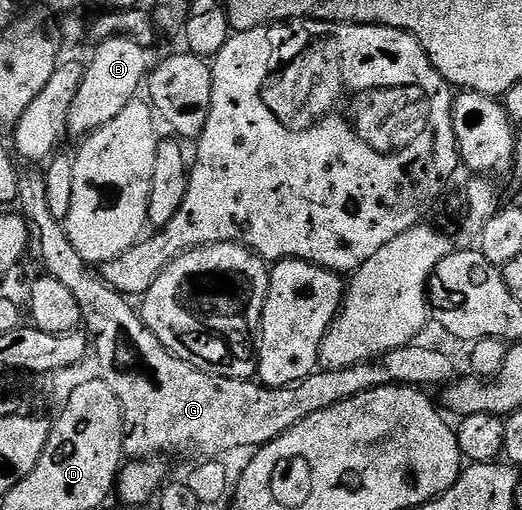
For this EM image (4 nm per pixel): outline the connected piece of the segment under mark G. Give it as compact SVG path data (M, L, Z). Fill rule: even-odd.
M22 172L16 204L21 216L29 222L35 234L35 249L41 252L41 265L45 268L42 270L48 276L59 279L59 283L63 283L63 287L67 287L67 291L75 295L75 303L79 303L81 320L88 336L97 337L95 353L97 349L97 365L101 368L100 380L105 381L111 391L115 391L121 404L121 418L125 420L126 458L157 459L165 455L161 453L198 453L198 458L201 459L217 459L225 455L221 453L233 453L236 449L253 451L262 445L268 445L276 437L283 436L291 427L303 423L303 419L315 415L315 411L327 411L327 407L335 407L355 395L363 395L367 391L388 385L444 387L458 376L456 363L443 350L428 349L427 346L421 345L422 343L404 345L390 353L383 353L372 361L355 363L351 367L322 368L299 383L278 389L272 389L253 379L240 381L234 377L204 373L202 369L179 359L171 350L163 347L163 343L159 343L157 336L145 325L140 312L134 306L132 309L129 306L132 304L102 280L100 274L81 258L79 251L75 251L75 243L71 243L62 218L56 217L49 206L49 185L43 174Z

